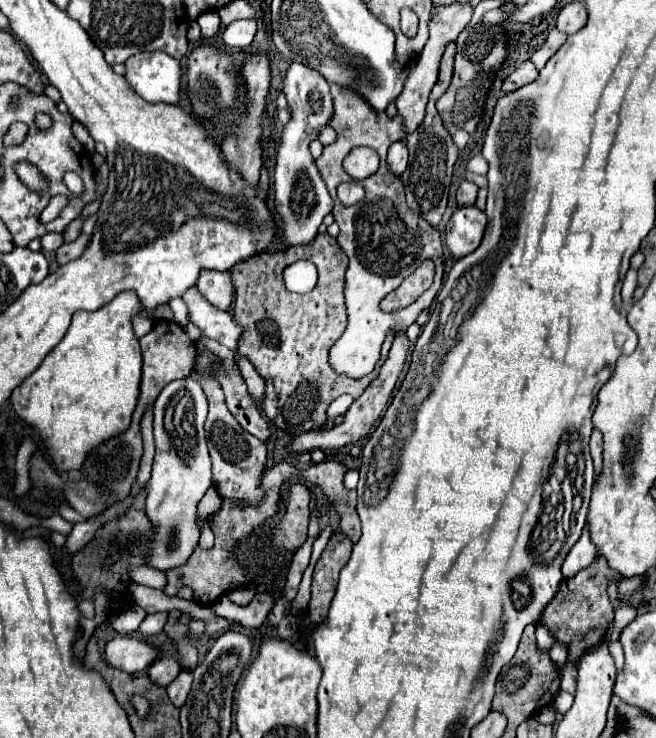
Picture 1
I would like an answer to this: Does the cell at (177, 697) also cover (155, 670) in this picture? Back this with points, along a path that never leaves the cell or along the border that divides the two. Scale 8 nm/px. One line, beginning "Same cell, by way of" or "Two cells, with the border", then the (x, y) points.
Two cells, with the border (165, 687), (168, 687), (178, 677), (178, 674), (180, 674), (180, 672), (183, 669)

